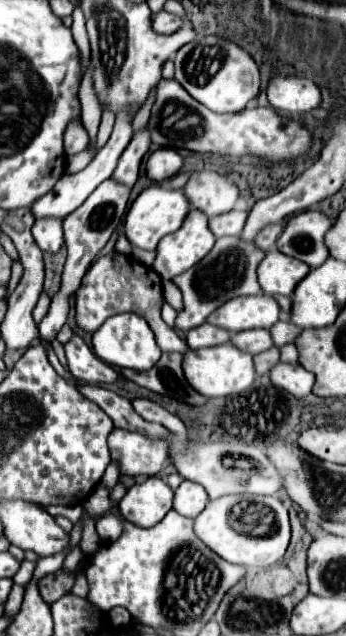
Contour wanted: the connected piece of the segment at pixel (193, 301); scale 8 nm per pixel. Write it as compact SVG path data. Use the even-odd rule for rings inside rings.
M239 236L233 238L219 238L213 246L213 250L193 268L187 272L179 274L173 278L173 282L179 286L183 292L183 310L177 314L175 328L177 330L191 330L201 326L211 312L215 312L219 306L223 306L227 300L235 296L245 296L245 294L261 294L261 286L257 282L257 266L263 260L265 252L259 250L253 244L243 242ZM241 248L241 250L239 250ZM241 252L241 256L239 256Z

